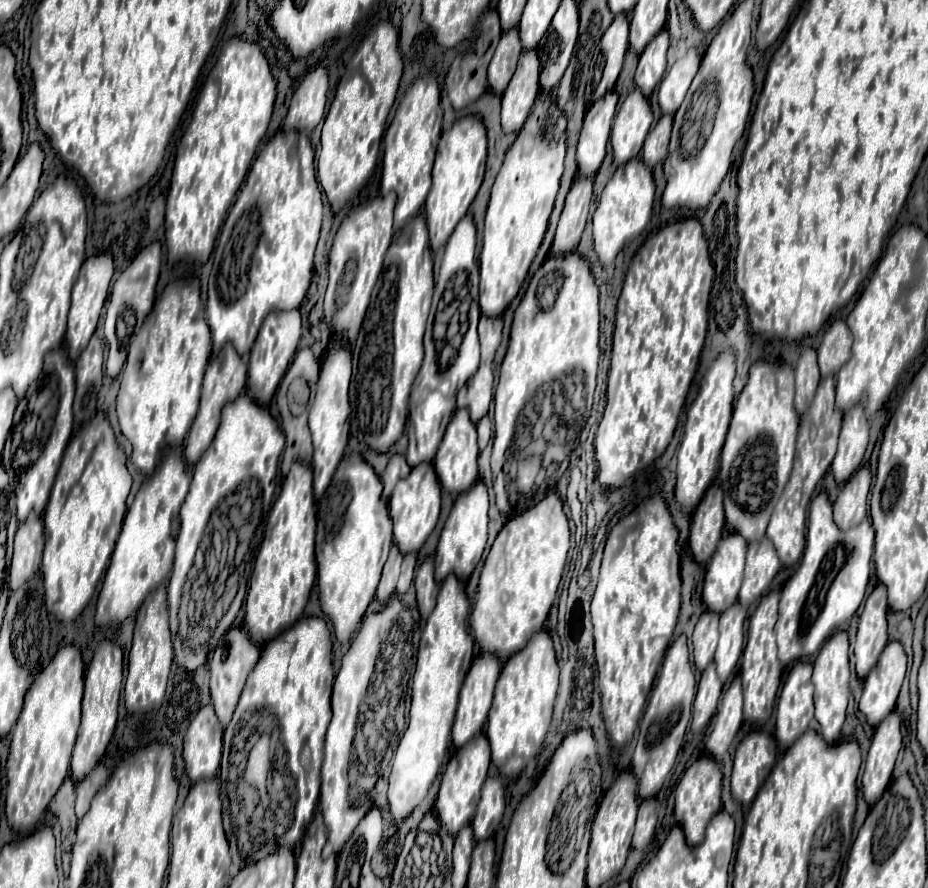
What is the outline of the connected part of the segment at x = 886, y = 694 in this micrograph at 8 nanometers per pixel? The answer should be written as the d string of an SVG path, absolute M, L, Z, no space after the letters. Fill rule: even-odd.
M889 642L877 662L863 682L863 696L859 710L865 714L871 726L881 724L881 720L895 710L895 702L905 678L907 656L899 642Z

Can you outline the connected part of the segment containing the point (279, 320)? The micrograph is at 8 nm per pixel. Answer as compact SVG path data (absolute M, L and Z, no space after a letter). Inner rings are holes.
M289 310L289 312L271 312L261 330L259 336L251 348L251 358L249 358L249 374L247 374L247 390L253 396L253 400L261 406L269 406L283 374L287 372L287 366L295 354L295 348L301 338L301 314L299 310Z

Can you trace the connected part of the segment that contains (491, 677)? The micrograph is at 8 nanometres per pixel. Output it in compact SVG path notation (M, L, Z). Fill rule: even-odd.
M481 654L477 660L473 660L469 676L465 678L465 684L461 688L457 716L455 716L455 724L453 724L453 744L457 748L461 748L469 740L473 740L473 736L483 734L483 728L485 728L485 722L487 722L487 714L489 714L489 708L491 708L491 700L493 700L493 688L495 688L499 672L501 672L501 662L497 660L497 656Z

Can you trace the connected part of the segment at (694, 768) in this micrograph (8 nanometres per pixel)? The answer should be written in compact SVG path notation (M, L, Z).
M703 756L685 770L685 774L675 790L675 820L681 826L681 830L685 832L689 846L701 844L709 820L721 810L721 778L723 776L721 776L719 764L713 758Z

